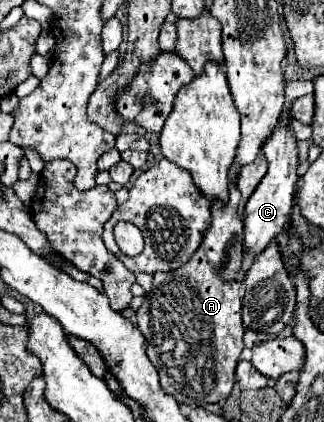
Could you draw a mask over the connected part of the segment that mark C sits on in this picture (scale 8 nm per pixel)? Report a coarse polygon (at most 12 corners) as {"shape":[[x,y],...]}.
{"shape":[[287,123],[263,145],[269,171],[243,211],[243,251],[289,223],[297,145]]}

